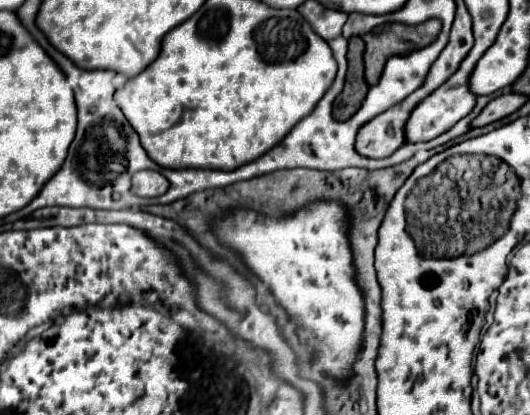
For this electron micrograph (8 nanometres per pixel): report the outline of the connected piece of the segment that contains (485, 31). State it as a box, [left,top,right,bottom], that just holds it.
[405,16,497,144]

